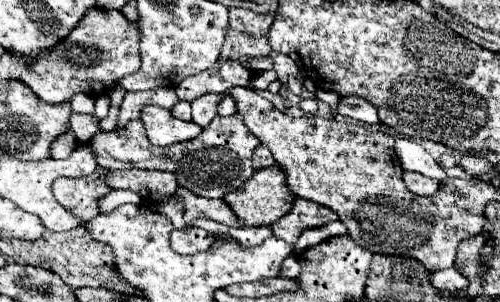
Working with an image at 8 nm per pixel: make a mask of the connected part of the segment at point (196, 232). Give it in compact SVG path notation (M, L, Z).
M186 228L172 232L172 250L180 254L196 254L212 244L212 234L200 228Z

